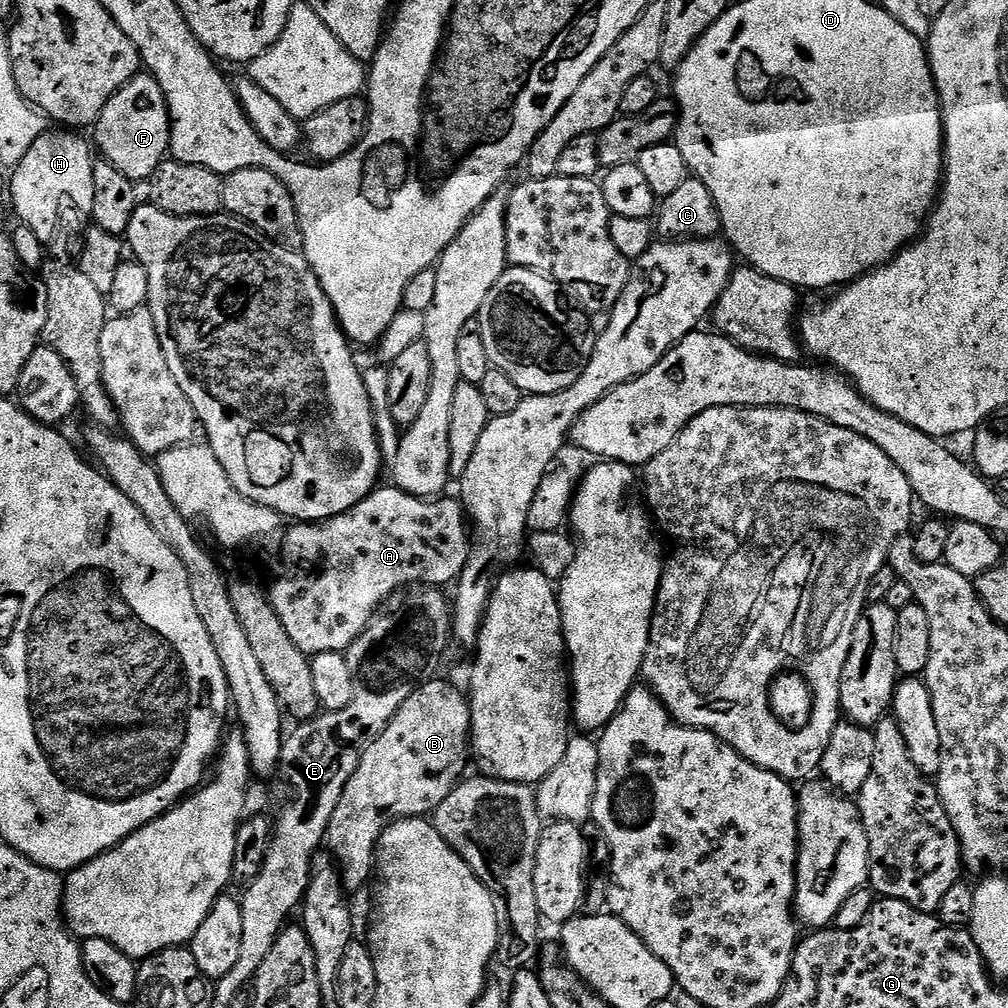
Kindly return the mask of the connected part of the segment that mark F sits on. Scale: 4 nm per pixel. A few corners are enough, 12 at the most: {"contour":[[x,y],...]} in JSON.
{"contour":[[138,74],[94,125],[99,155],[133,182],[169,155],[162,86]]}

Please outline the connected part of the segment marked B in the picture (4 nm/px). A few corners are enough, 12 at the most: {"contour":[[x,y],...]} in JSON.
{"contour":[[428,680],[368,744],[326,848],[345,893],[470,764],[465,693]]}

